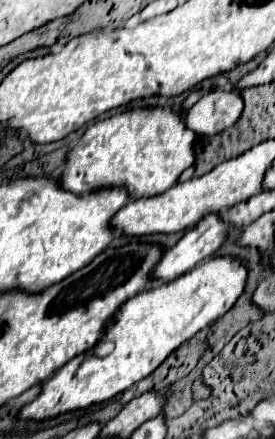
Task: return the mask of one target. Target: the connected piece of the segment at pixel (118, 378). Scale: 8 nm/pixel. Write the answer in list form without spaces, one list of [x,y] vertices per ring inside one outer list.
[[[216,257],[202,261],[176,281],[130,297],[130,301],[122,303],[122,309],[114,313],[114,321],[106,325],[106,333],[102,335],[102,339],[114,343],[112,353],[98,357],[96,351],[90,349],[68,361],[42,383],[40,395],[26,403],[16,419],[54,419],[58,415],[108,401],[126,391],[140,379],[148,377],[174,349],[178,349],[178,345],[190,341],[198,331],[220,319],[244,291],[246,275],[248,271],[240,261],[232,257]]]

